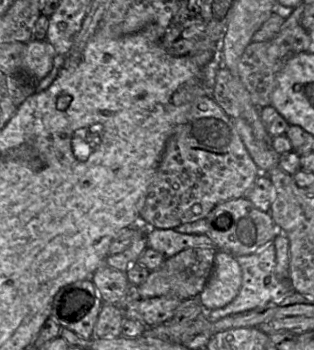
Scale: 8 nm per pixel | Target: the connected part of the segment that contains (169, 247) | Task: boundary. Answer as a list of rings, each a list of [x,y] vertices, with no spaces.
[[[147,229],[147,247],[161,253],[166,259],[191,247],[215,248],[206,235],[183,234],[174,229]]]

